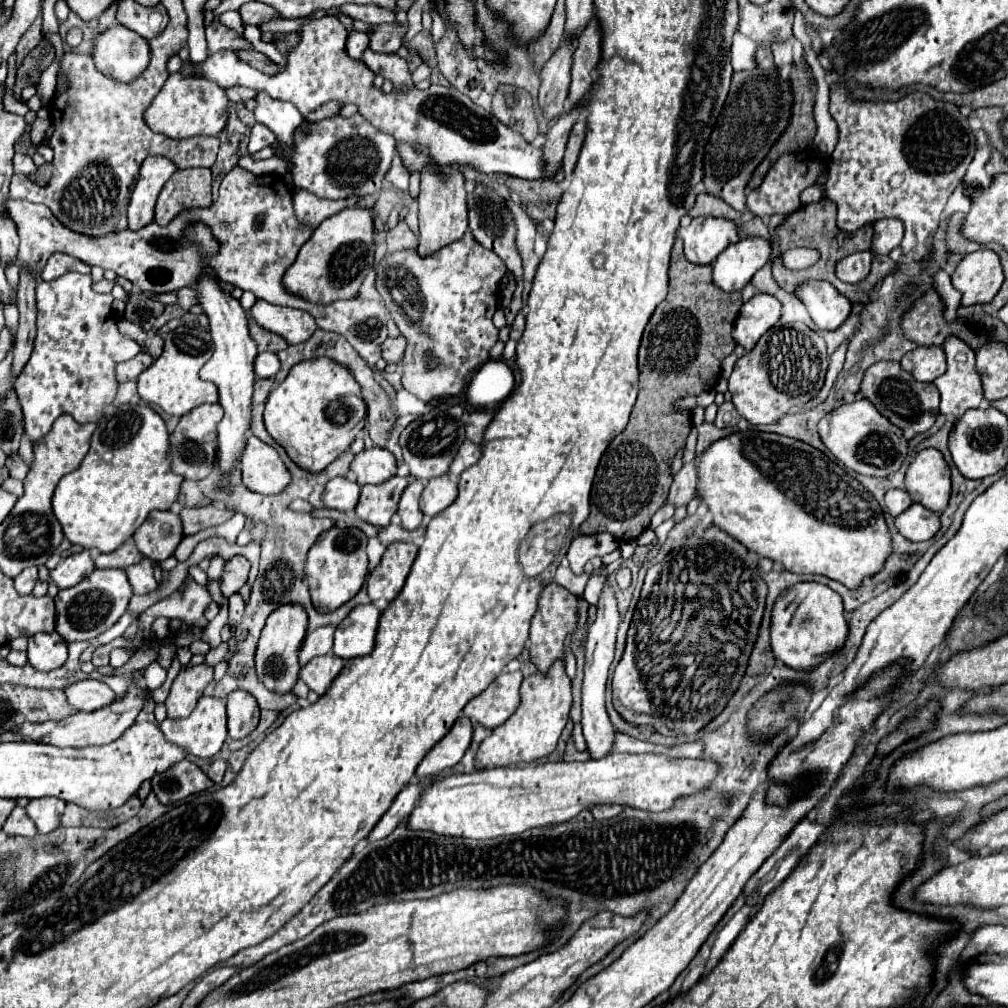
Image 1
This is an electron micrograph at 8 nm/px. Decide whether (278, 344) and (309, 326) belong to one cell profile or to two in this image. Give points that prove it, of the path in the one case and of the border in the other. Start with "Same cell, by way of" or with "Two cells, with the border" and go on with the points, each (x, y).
Two cells, with the border (249, 317), (254, 318), (264, 329), (283, 337), (289, 345)

